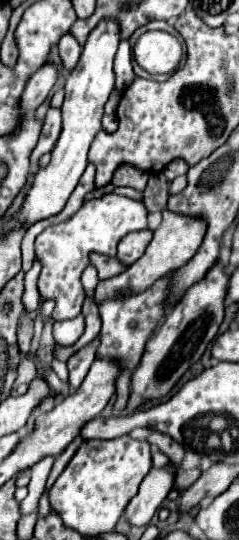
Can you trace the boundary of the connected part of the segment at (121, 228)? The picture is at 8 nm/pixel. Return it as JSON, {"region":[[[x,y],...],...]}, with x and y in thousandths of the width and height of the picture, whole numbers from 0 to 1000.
{"region":[[[439,359],[356,374],[289,407],[222,415],[172,430],[146,444],[146,470],[172,485],[163,541],[188,556],[230,559],[222,593],[297,593],[339,581],[356,541],[339,530],[339,507],[372,493],[381,467],[481,474],[498,444],[565,426],[615,422],[615,385],[531,363]]]}

